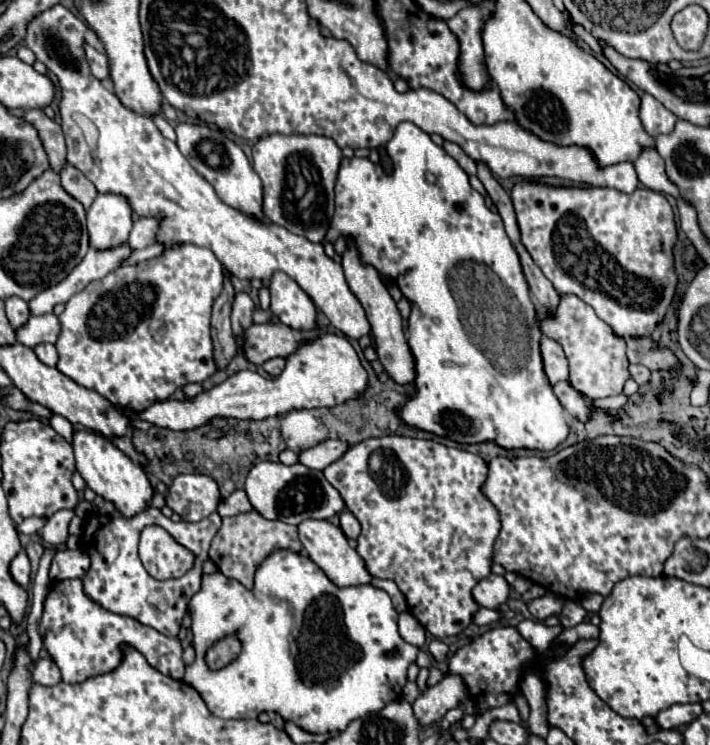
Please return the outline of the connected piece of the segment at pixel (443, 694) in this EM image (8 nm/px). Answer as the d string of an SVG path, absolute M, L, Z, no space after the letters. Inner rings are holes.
M445 675L435 687L427 687L413 703L413 713L419 725L431 725L441 721L441 717L467 699L467 689L461 677Z

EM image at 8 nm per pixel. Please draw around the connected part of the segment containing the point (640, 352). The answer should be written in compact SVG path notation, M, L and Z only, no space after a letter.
M649 337L627 341L627 359L631 363L641 363L649 369L679 367L677 357L669 349L659 349Z

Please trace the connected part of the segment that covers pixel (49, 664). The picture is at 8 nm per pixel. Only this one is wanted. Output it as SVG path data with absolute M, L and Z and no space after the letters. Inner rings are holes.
M41 659L33 669L33 681L39 685L57 685L61 681L61 673L53 661Z

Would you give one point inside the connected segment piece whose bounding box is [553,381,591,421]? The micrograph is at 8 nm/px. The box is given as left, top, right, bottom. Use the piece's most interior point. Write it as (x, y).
(574, 403)

